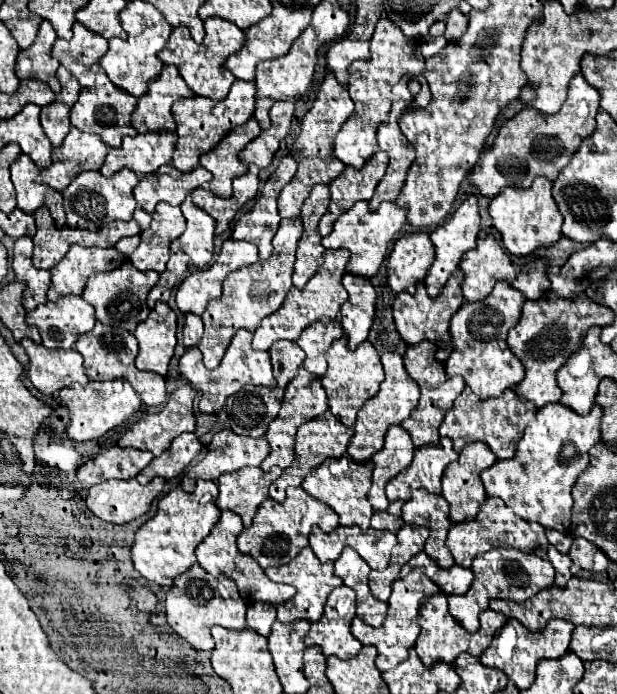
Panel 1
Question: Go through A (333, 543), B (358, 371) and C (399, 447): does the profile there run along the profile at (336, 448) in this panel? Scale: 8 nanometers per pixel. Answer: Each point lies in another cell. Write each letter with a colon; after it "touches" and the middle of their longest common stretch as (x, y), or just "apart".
A: apart
B: touches (338, 419)
C: apart

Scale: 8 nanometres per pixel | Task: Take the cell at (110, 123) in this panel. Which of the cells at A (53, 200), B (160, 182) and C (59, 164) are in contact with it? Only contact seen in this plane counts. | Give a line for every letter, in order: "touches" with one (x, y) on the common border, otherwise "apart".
A: apart
B: apart
C: touches (92, 132)

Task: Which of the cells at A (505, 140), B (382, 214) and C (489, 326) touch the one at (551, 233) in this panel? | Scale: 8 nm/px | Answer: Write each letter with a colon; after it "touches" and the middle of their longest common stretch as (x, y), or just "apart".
A: touches (524, 187)
B: apart
C: apart

